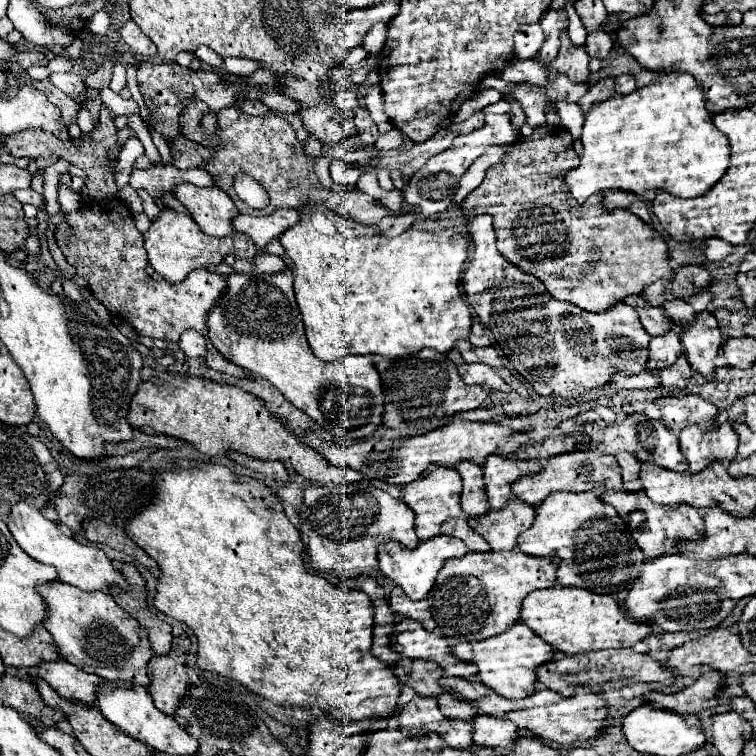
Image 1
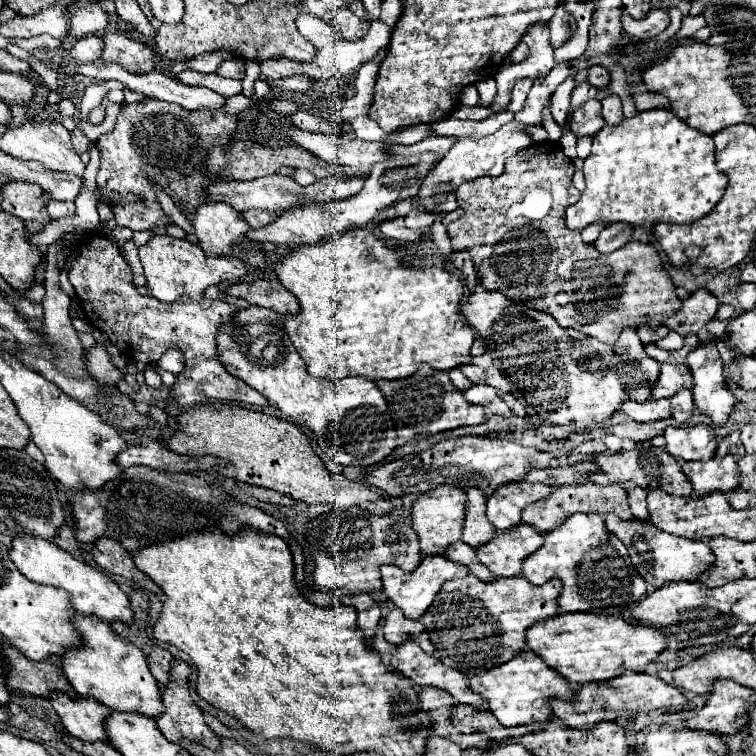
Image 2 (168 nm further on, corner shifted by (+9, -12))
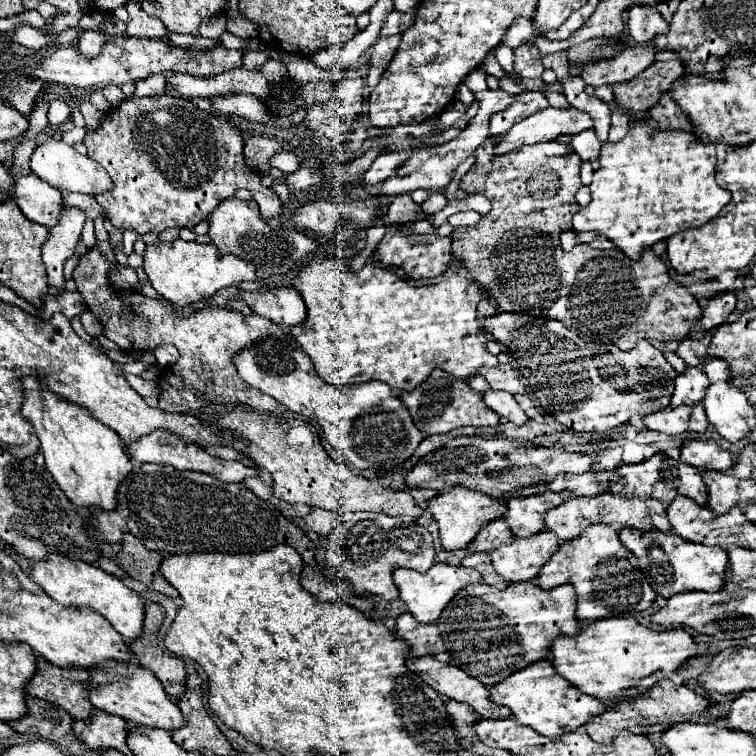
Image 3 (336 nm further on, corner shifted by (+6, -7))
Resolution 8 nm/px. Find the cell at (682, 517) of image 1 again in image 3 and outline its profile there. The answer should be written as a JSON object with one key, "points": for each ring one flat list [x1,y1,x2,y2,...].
{"points":[[630,527,620,529,620,541,638,557,638,567,644,571,648,583,662,597,672,597,680,591,718,591,724,585,724,571,728,555,722,547,708,547,700,543,690,543,674,533,664,531,630,531]]}

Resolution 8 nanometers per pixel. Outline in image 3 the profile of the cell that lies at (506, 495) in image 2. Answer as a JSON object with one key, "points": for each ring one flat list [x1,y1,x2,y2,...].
{"points":[[544,491,530,497,512,497,506,501,504,521,516,537,528,537,544,529,544,513,560,505,560,493]]}

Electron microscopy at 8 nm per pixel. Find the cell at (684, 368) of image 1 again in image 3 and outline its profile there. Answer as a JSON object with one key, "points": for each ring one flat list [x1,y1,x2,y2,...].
{"points":[[700,403,692,405,692,413,690,413,690,431,706,431,708,427,708,419,704,413,704,407]]}

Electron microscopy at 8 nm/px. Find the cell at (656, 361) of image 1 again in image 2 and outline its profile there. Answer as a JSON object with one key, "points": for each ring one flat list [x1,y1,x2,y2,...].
{"points":[[661,364,661,376,659,376,659,384,655,384,653,388,653,398,671,398,675,396,679,390,693,390,693,376,691,370,683,364]]}

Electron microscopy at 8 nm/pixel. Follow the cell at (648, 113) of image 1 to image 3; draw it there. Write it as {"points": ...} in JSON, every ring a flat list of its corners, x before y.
{"points":[[634,121,626,139,618,143,604,143,600,149,600,169,594,171,594,179,590,183,592,201,582,207,574,219,574,231,598,231,600,235,614,241,630,259,638,259,644,249,654,245,660,239,668,239,670,235,700,227,714,219,722,207,730,201,730,191,718,187,714,179,716,167,716,149,712,143,702,143,694,133,686,133,680,129,654,129,648,121]]}

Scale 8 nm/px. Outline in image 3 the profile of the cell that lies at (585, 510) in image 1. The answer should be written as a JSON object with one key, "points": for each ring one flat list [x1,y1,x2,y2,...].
{"points":[[596,523,582,531,582,537,562,543,558,551,550,557,550,563,538,573,536,585,542,589,552,589,562,583,572,583,578,595,576,617,582,623,604,619,604,617,622,617,630,613,644,611,652,605,656,593,638,569,636,555,626,551,618,539,618,529,612,525]]}

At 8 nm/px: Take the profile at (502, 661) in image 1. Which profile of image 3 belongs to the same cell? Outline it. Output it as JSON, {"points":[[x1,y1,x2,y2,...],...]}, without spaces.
{"points":[[540,659,538,663,530,663,530,667,522,671,514,671,504,681,492,685,490,701,508,707,518,723,546,737,558,737,566,731,574,731,576,727,584,725,592,715,600,715,608,705,590,695,582,695,582,691,578,691,578,687,562,679,552,667,552,663,546,659]]}

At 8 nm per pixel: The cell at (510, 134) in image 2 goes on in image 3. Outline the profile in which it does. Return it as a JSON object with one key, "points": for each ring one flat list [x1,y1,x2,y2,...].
{"points":[[548,105,542,111,532,113,530,117,514,123,504,135,502,141,494,145,494,155,504,155,520,145,532,145,542,141,552,141,560,133,580,133,592,127,592,119,588,113,578,111,574,107,556,109]]}

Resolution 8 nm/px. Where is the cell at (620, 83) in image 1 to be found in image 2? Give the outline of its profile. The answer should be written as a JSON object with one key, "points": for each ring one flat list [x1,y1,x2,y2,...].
{"points":[[611,94,603,100,603,118,609,126,617,126,623,120,623,112,621,112,621,100,619,96]]}

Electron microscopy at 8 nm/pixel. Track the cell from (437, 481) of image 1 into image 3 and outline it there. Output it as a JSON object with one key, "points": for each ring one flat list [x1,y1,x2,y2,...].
{"points":[[456,485,450,491,444,491,444,493,436,495,434,499,430,499,428,501,428,511,432,513,432,517,434,517,436,525,438,525,442,549,458,551,458,549,464,549,476,537,476,533,480,531,480,527,484,523,502,517,504,511,506,511,506,505,502,501,490,497,490,495,484,495,484,493,478,493,478,491,470,491,468,487]]}

